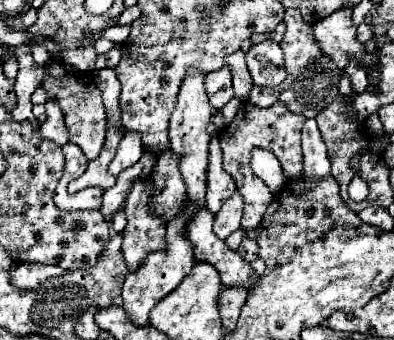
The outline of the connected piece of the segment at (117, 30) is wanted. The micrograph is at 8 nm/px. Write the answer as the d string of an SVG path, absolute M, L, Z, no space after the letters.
M112 26L112 28L108 28L108 32L104 30L100 36L90 36L90 38L86 38L86 40L108 38L108 40L112 40L112 42L118 42L118 44L122 44L122 42L128 38L128 34L130 34L130 26Z

